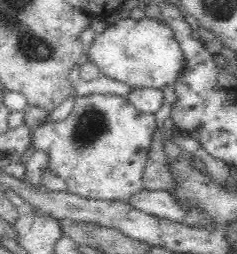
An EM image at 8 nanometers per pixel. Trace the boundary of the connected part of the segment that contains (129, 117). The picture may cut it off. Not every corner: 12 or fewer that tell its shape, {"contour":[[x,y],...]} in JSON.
{"contour":[[125,96],[76,97],[35,129],[69,193],[126,202],[158,126]]}

